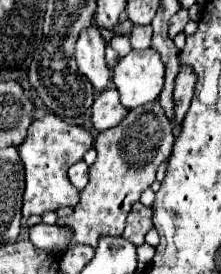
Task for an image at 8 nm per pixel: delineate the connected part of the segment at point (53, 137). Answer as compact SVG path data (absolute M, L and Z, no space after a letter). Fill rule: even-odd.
M46 115L32 123L24 143L20 145L20 157L26 171L26 191L22 215L42 215L46 211L56 211L60 207L74 207L78 203L78 189L68 181L68 167L84 157L84 153L94 145L94 137L80 125L68 125L56 115Z

